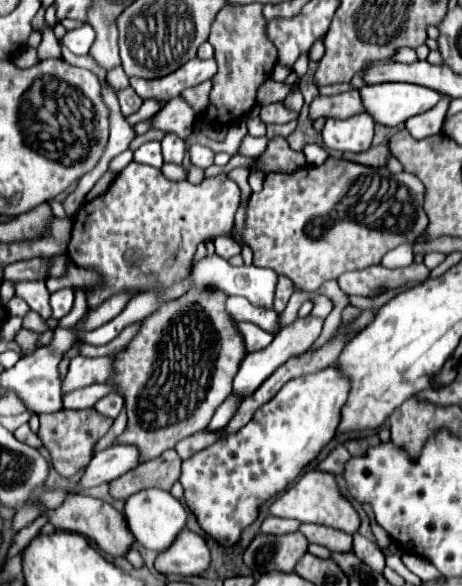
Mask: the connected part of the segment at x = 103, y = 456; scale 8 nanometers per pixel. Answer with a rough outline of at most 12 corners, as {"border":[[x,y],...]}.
{"border":[[137,445],[95,453],[79,485],[109,483],[141,465]]}

